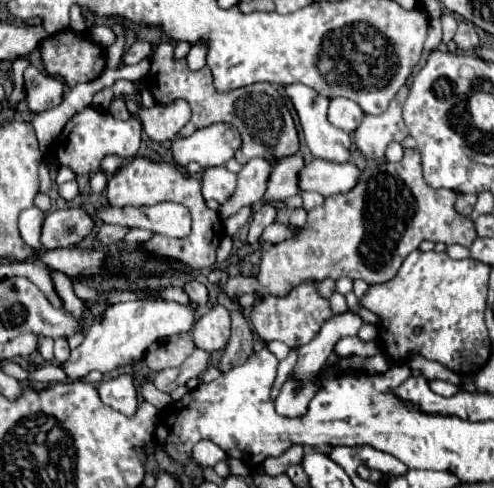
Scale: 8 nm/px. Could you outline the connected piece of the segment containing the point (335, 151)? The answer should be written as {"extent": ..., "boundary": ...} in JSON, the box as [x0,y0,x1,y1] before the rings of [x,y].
{"extent":[285,83,351,163],"boundary":[[[301,83],[297,85],[287,85],[285,87],[285,93],[289,95],[289,99],[293,101],[295,109],[297,109],[297,115],[299,115],[299,123],[301,123],[301,129],[303,129],[303,135],[305,135],[305,143],[309,147],[309,151],[313,153],[313,157],[317,159],[327,159],[327,161],[333,161],[333,163],[347,163],[351,159],[351,135],[333,127],[327,117],[325,117],[325,109],[329,105],[329,99],[313,93],[311,87],[305,87]]]}

